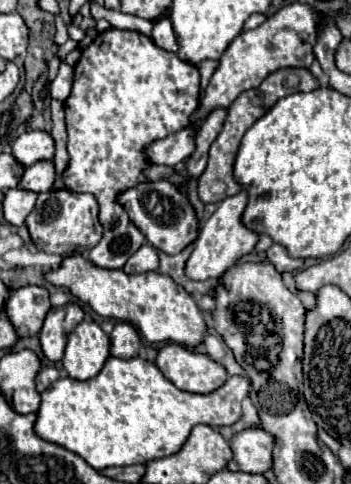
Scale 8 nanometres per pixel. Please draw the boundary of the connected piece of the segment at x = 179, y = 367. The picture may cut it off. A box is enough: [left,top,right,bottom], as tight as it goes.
[157,342,229,394]

